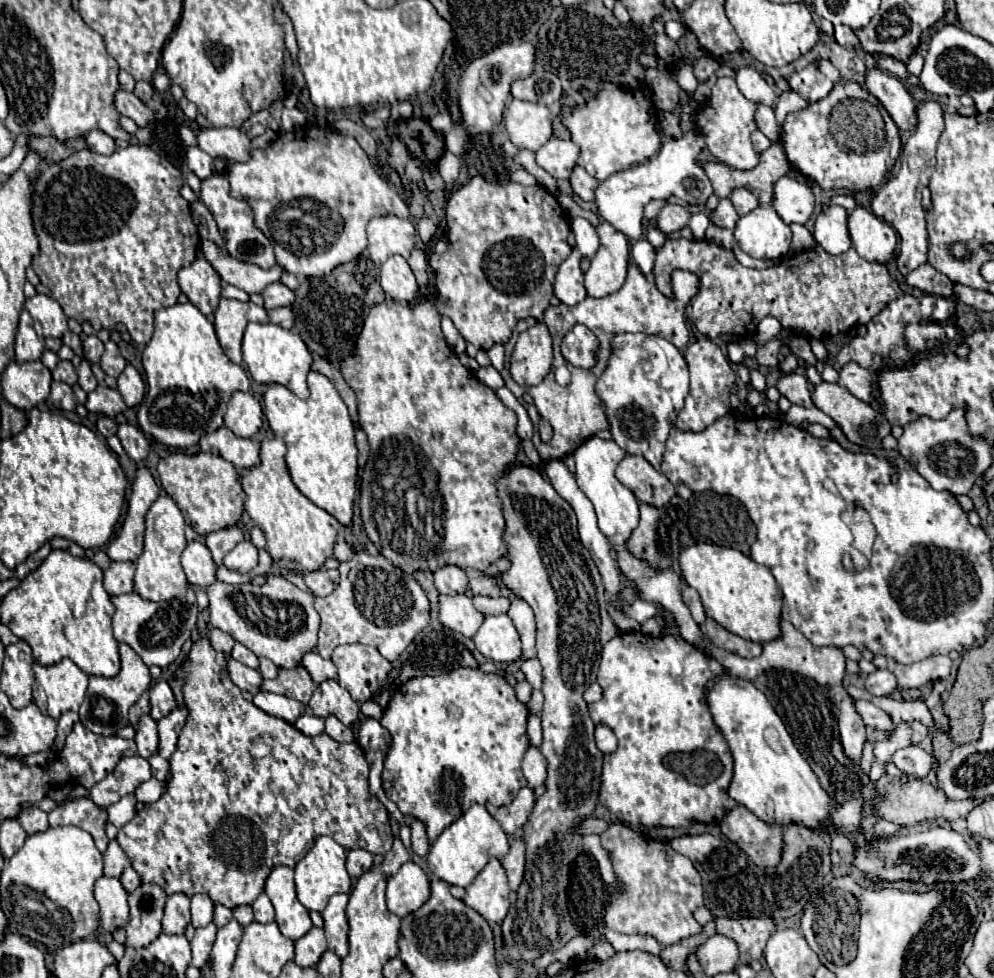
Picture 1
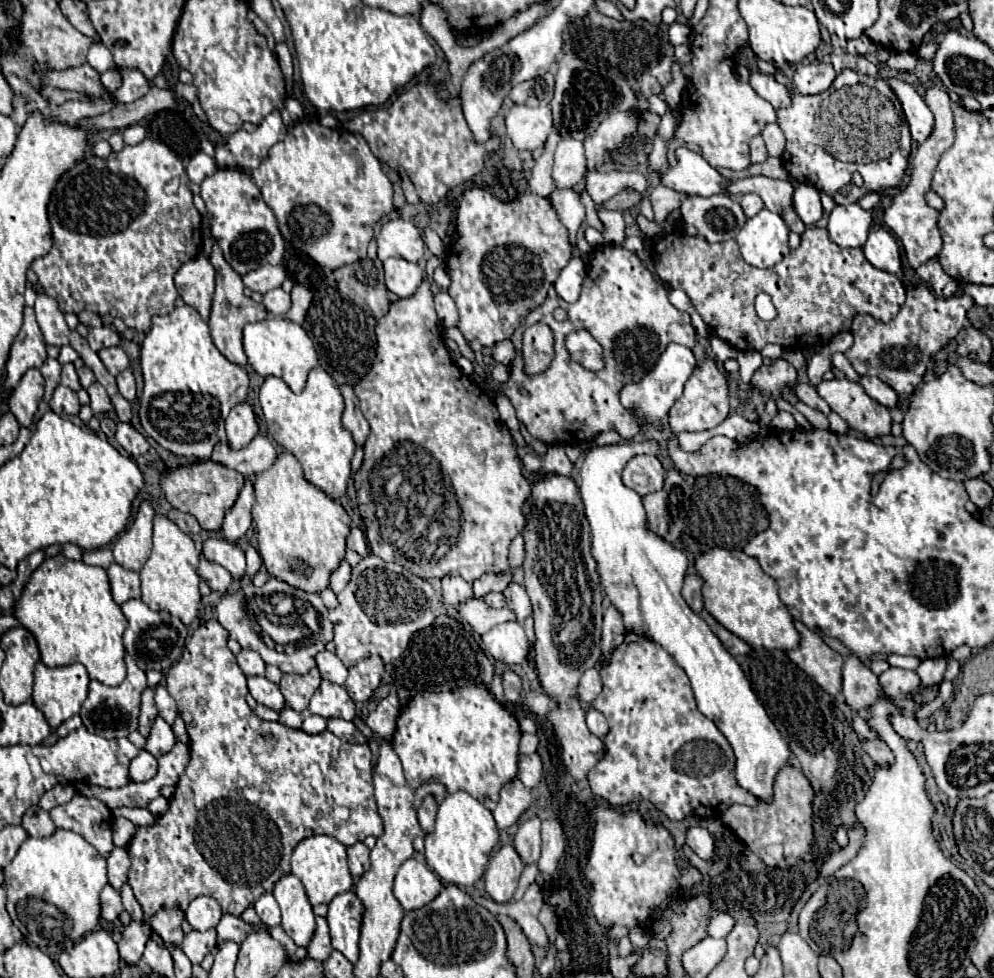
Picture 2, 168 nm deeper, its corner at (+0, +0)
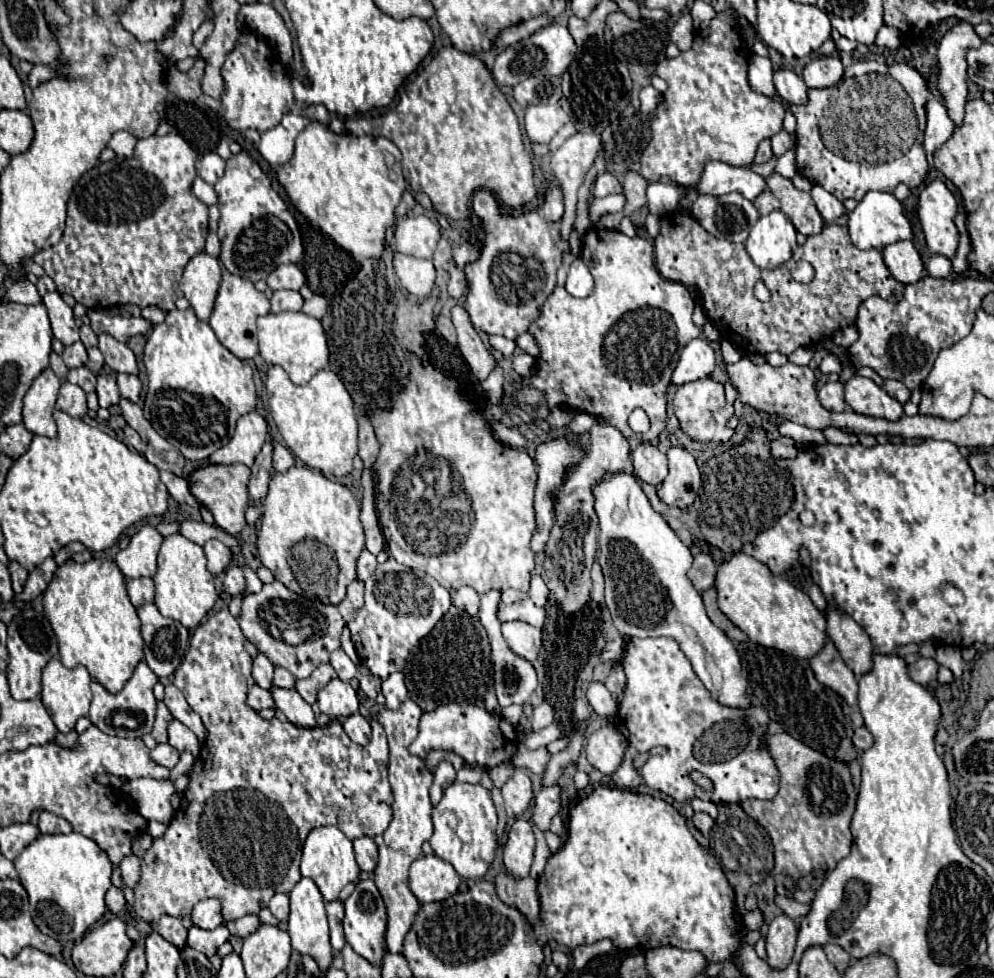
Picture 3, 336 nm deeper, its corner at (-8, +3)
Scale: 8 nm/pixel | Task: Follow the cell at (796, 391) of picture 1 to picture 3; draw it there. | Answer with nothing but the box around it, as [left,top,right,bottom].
[818,383,846,413]

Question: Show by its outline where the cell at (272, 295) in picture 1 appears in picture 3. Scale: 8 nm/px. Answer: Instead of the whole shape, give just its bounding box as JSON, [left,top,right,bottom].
[270,289,304,313]

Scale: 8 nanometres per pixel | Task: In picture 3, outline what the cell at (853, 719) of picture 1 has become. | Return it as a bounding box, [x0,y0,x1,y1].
[828,607,874,679]

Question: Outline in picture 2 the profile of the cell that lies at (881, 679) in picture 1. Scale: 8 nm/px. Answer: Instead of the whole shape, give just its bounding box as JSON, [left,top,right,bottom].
[878,668,920,698]

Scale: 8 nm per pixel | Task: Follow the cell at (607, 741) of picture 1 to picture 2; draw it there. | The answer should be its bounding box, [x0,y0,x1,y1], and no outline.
[586,706,608,738]

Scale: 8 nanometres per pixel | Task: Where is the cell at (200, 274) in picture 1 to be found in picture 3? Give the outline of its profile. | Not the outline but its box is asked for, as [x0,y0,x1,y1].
[180,253,222,321]

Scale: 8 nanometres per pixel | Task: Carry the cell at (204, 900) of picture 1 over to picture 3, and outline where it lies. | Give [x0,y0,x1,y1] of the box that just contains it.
[192,899,224,929]

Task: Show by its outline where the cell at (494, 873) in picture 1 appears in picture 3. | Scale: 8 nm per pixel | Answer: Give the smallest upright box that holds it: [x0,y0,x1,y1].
[504,819,534,879]

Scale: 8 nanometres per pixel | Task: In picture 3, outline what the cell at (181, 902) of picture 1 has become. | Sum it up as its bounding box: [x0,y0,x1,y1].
[156,915,188,949]

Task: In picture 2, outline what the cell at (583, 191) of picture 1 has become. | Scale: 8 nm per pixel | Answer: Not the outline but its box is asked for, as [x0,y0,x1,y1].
[586,170,646,204]

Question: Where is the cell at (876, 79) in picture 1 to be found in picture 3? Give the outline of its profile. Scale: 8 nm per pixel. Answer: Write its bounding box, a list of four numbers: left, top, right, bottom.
[924,97,954,153]

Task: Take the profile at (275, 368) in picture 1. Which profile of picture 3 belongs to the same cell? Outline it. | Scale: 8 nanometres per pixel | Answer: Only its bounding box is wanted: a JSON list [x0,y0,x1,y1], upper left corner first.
[256,311,328,385]

